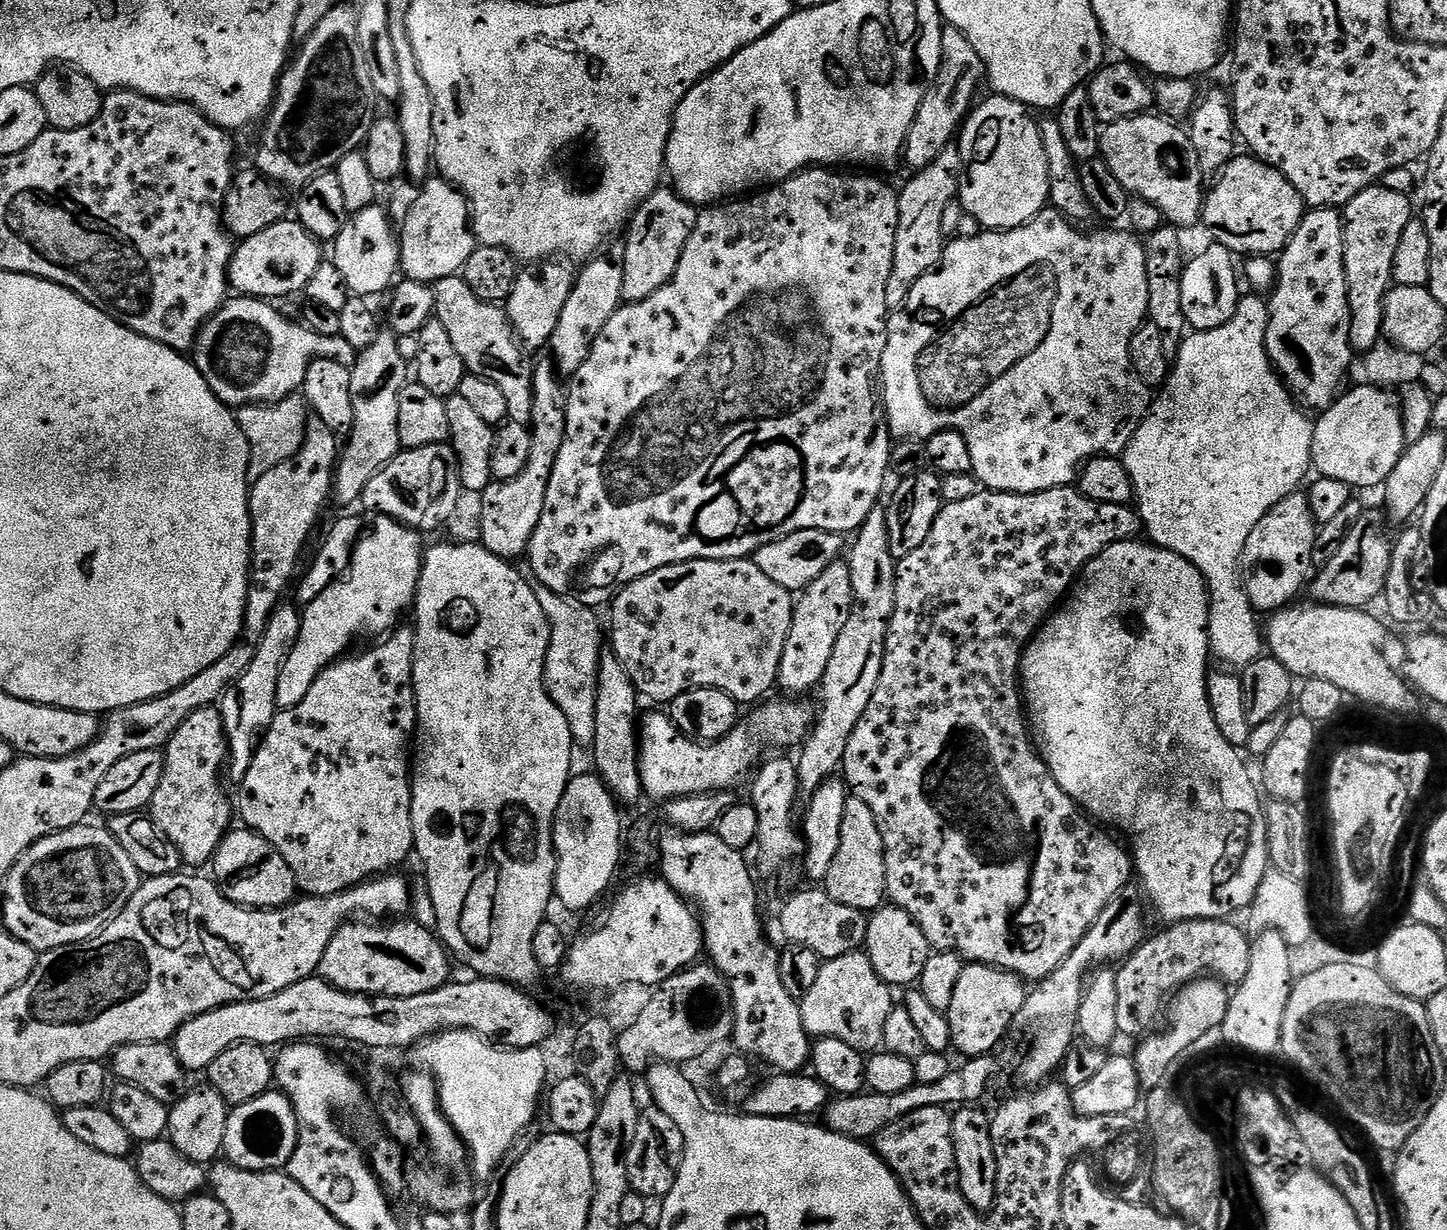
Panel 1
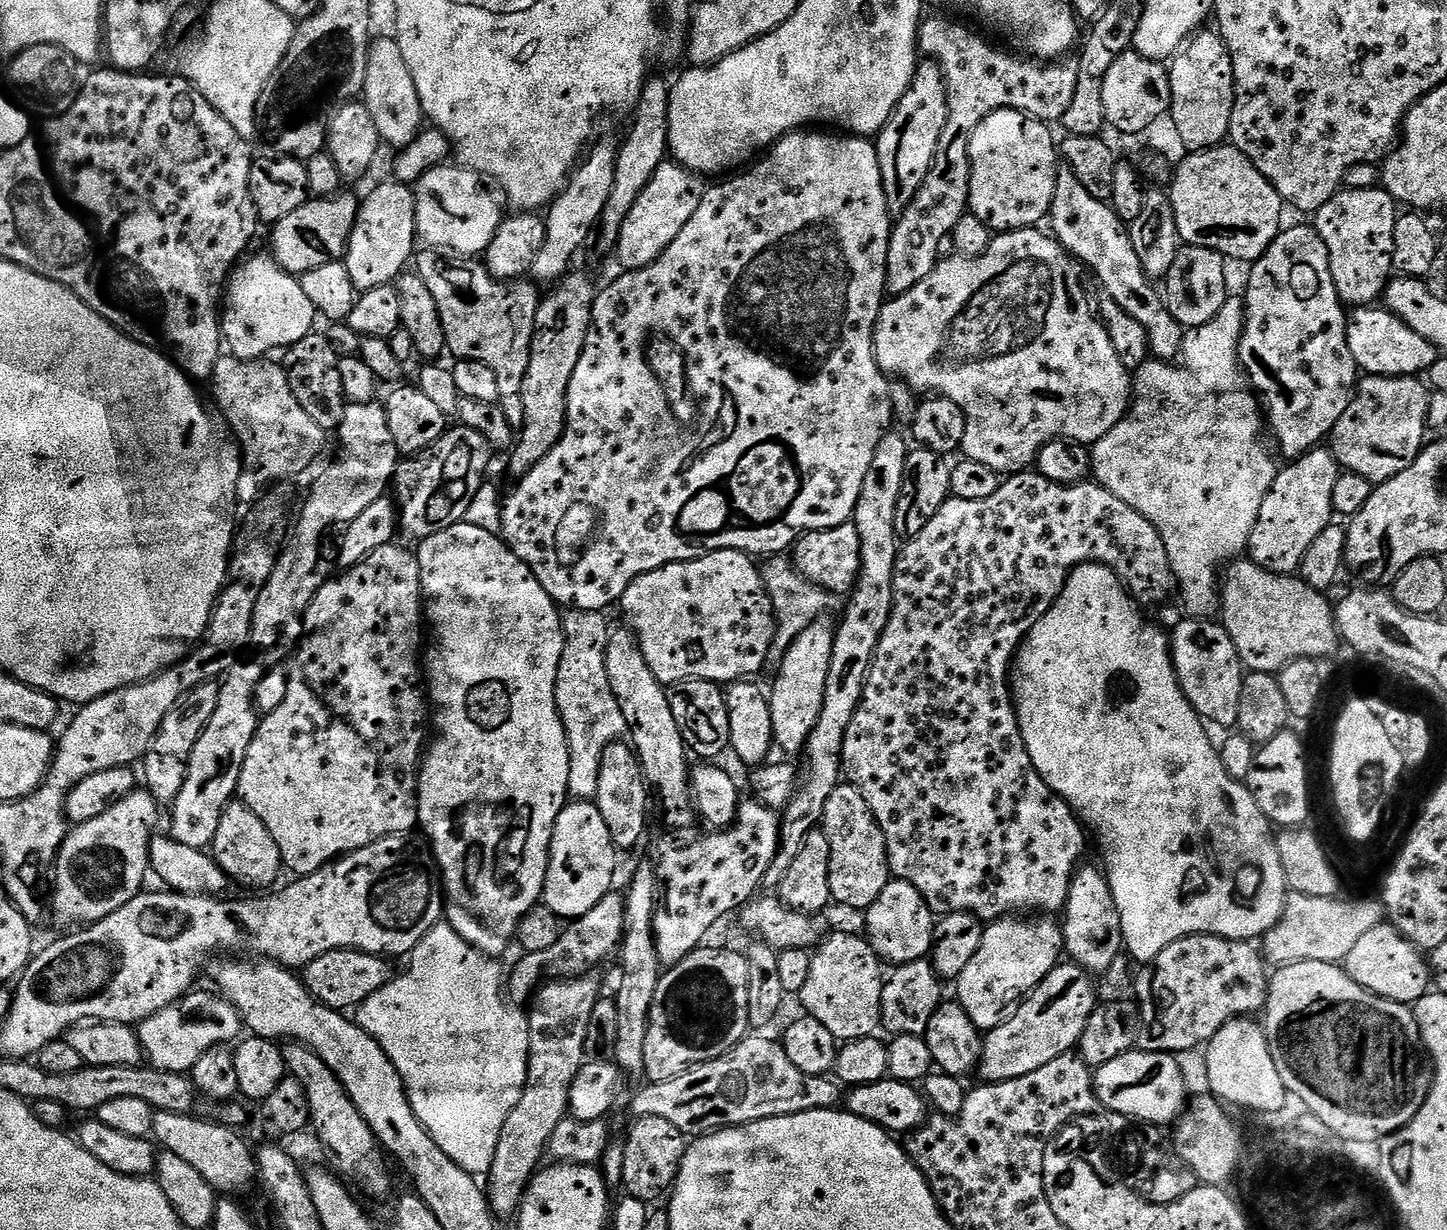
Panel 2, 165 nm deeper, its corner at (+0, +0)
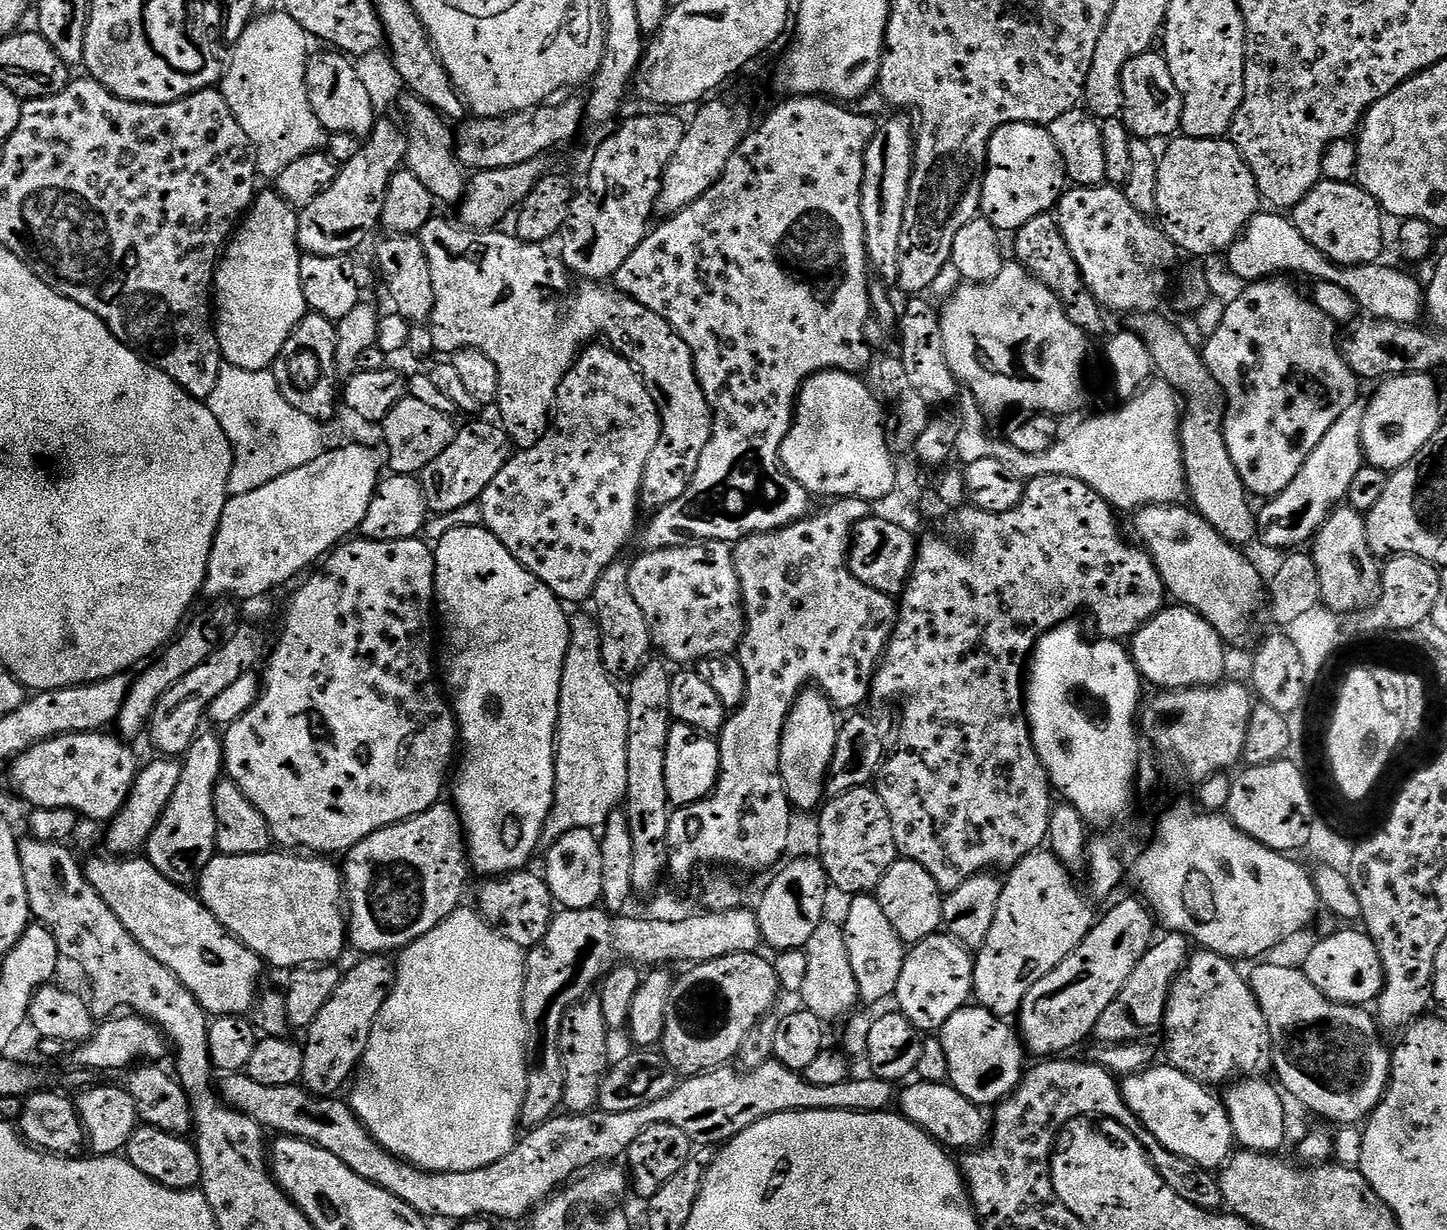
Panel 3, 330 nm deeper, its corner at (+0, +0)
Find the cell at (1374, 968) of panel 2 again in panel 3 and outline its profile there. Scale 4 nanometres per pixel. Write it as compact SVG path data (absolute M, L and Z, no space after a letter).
M1336 930L1325 938L1320 938L1316 945L1308 952L1308 957L1302 963L1302 970L1326 998L1339 1004L1355 1004L1368 1006L1384 989L1384 967L1376 944L1367 932L1341 932Z

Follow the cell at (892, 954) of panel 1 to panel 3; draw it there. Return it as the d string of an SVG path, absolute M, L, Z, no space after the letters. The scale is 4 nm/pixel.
M897 858L890 866L890 870L886 870L874 897L905 946L922 942L941 931L944 923L942 918L944 896L938 882L930 878L930 870L926 870L918 862Z

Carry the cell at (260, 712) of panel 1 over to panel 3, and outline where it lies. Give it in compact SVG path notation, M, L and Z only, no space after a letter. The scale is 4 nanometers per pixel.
M201 734L182 757L184 769L174 798L164 807L146 845L146 858L170 882L181 886L197 883L200 871L217 855L214 790L224 772L224 745L221 737Z

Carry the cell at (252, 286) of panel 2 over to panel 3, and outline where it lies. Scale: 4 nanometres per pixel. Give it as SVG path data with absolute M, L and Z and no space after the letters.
M275 190L261 191L253 200L242 223L225 247L214 281L214 323L220 343L220 355L242 370L268 370L278 358L282 346L309 311L298 278L301 250L298 244L298 212Z

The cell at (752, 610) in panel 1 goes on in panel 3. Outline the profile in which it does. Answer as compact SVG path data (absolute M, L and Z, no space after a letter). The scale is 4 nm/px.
M705 540L688 542L679 548L654 548L631 561L630 594L634 594L634 602L638 602L642 614L646 614L653 649L673 665L695 666L708 656L731 656L744 640L744 599L732 550L733 545L723 540Z

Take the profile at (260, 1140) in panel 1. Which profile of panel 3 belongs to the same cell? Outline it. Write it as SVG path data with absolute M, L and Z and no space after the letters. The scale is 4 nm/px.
M365 955L349 972L345 971L340 978L340 985L334 994L318 1010L312 1025L307 1028L308 1041L303 1041L304 1058L300 1079L303 1087L314 1096L332 1098L348 1079L361 1067L374 1022L386 1002L388 993L396 983L394 964L387 955Z

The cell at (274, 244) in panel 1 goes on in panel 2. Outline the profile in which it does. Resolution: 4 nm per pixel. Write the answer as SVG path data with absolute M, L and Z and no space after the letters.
M337 194L331 198L309 198L294 214L286 214L271 229L272 259L282 266L291 276L301 277L310 270L318 270L318 266L326 266L326 262L344 260L351 230L355 226L361 201L352 196Z

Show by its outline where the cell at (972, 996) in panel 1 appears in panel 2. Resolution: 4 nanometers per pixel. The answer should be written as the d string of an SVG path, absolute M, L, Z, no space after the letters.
M1001 918L991 921L985 927L982 934L982 946L978 946L978 954L974 954L974 959L962 970L962 974L954 981L956 988L955 999L970 1014L970 1022L980 1029L981 1033L993 1032L998 1026L1010 1022L1014 1014L1023 1006L1028 995L1033 992L1054 970L1056 965L1061 963L1064 952L1064 930L1059 923L1056 924L1052 918Z

